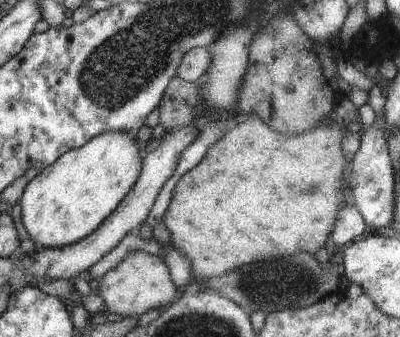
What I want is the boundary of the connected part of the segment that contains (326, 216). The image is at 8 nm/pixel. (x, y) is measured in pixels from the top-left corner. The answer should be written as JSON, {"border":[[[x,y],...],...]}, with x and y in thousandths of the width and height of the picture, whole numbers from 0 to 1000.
{"border":[[[628,338],[618,356],[578,374],[535,430],[525,430],[503,481],[443,537],[423,617],[408,641],[428,688],[433,733],[463,751],[493,834],[553,822],[638,774],[728,763],[753,748],[788,757],[803,733],[813,733],[838,680],[848,608],[873,593],[883,599],[873,588],[873,561],[858,567],[858,549],[873,543],[880,475],[863,469],[855,421],[890,383],[823,347],[763,395],[698,395],[643,338]]]}

